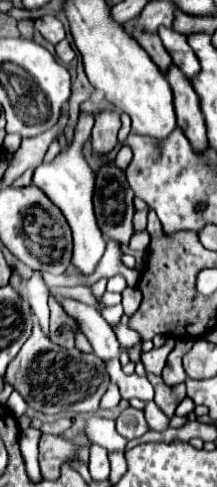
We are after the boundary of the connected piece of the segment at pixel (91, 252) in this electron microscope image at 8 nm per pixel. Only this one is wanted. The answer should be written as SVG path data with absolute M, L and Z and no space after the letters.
M81 115L79 123L77 123L77 131L73 135L73 141L65 149L65 153L59 153L53 161L43 161L35 169L35 175L33 175L33 183L43 193L47 193L47 197L63 211L65 219L69 221L71 231L73 231L73 243L75 243L71 261L73 261L73 265L77 265L77 269L83 275L91 275L95 271L95 265L99 263L99 259L103 257L103 251L105 251L105 239L97 225L97 219L93 213L93 203L91 203L95 173L83 155L83 145L87 143L87 139L91 135L91 127L93 127L93 115Z

